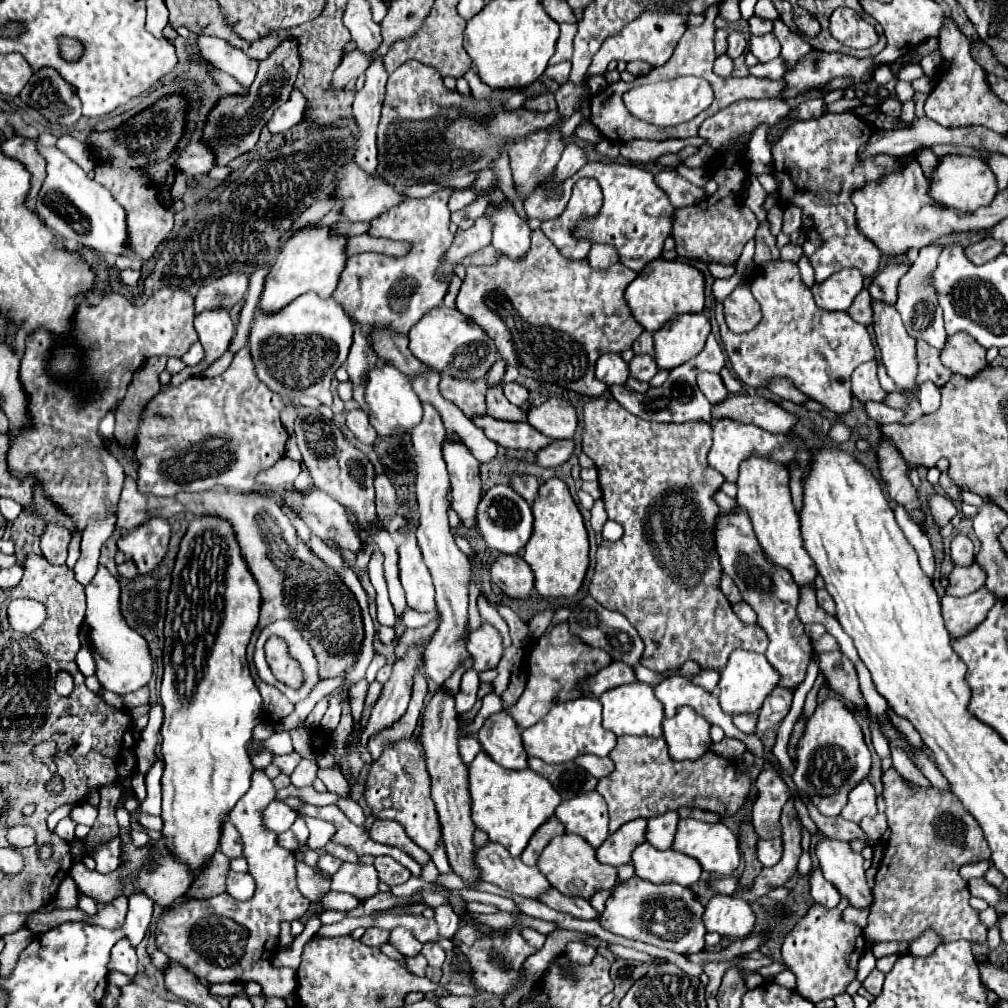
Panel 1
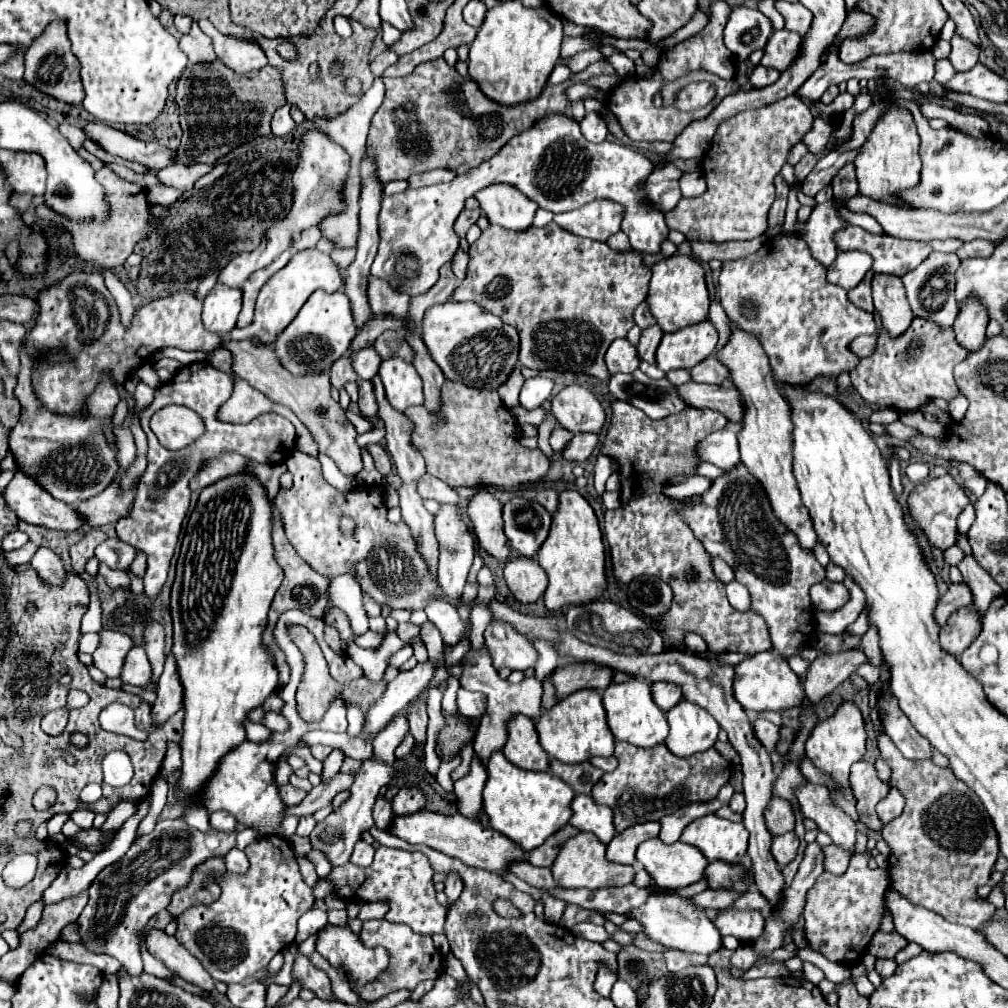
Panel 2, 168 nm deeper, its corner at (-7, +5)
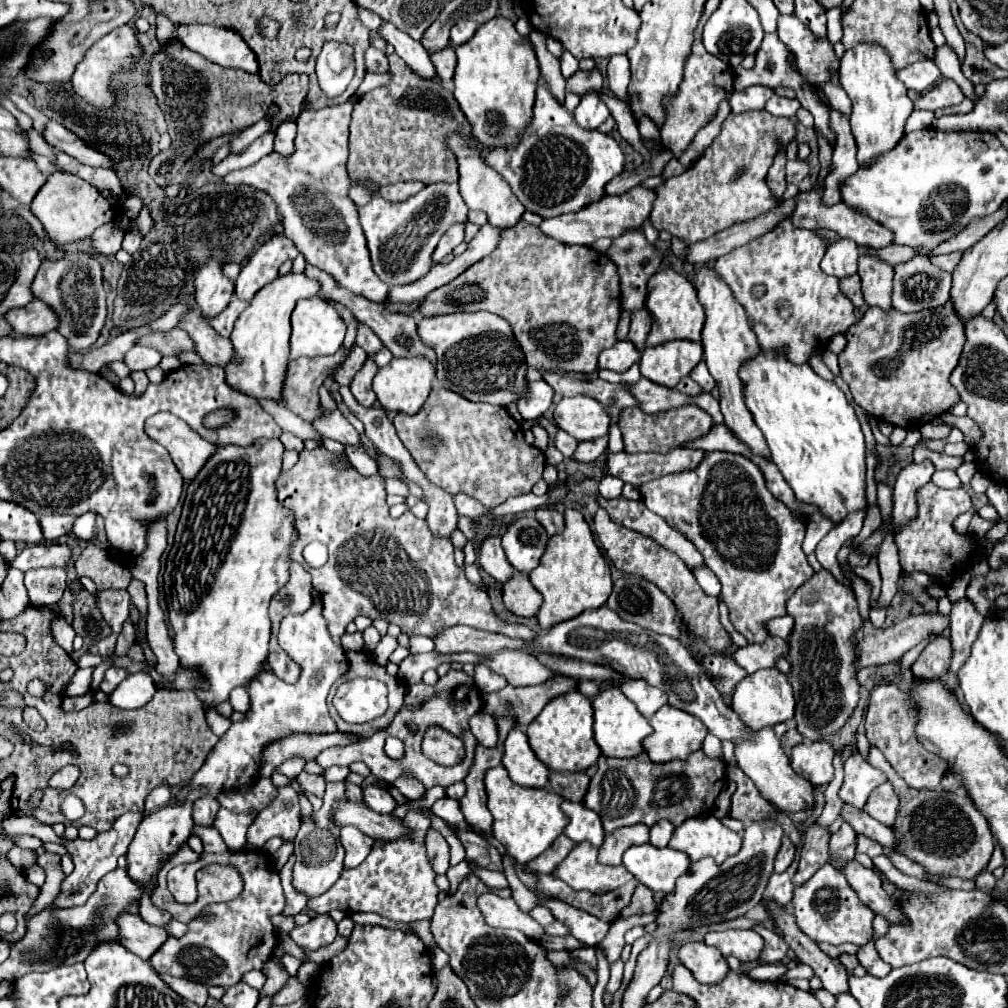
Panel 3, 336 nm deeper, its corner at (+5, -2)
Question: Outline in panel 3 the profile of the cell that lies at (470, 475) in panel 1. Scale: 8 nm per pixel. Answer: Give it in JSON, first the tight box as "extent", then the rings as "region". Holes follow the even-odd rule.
{"extent":[479,538,515,584],"region":[[[499,538],[483,542],[481,552],[479,552],[479,564],[485,572],[489,572],[501,584],[505,580],[509,580],[509,576],[513,576],[513,572],[515,572],[515,568],[505,558],[505,552],[503,552]]]}

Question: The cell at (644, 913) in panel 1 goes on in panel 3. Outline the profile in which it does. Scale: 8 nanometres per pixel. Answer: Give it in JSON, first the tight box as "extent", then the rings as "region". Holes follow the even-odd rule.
{"extent":[679,942,729,984],"region":[[[703,942],[685,944],[679,950],[679,960],[701,984],[719,984],[729,972],[729,964],[723,954]]]}

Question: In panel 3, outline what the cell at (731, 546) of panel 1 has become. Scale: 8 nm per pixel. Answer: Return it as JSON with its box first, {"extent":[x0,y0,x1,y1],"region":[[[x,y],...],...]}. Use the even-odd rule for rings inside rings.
{"extent":[639,452,813,642],"region":[[[705,452],[705,460],[701,460],[701,468],[693,472],[681,472],[677,476],[661,476],[659,480],[651,480],[649,484],[641,484],[639,492],[643,496],[643,504],[659,514],[671,528],[681,532],[687,540],[695,544],[701,552],[705,564],[717,574],[723,590],[721,596],[729,608],[729,618],[733,626],[749,640],[763,642],[769,634],[763,628],[765,620],[785,616],[785,602],[793,596],[793,592],[813,576],[813,568],[809,566],[801,544],[805,538],[805,522],[803,518],[793,516],[793,512],[773,498],[773,494],[765,486],[765,478],[761,470],[741,454],[729,452]]]}

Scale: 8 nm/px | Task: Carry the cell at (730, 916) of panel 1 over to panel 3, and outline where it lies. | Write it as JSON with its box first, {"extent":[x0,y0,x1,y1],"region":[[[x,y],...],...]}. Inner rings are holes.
{"extent":[705,930,765,962],"region":[[[725,930],[707,934],[705,944],[715,946],[725,956],[735,956],[741,962],[757,962],[765,942],[755,930]]]}

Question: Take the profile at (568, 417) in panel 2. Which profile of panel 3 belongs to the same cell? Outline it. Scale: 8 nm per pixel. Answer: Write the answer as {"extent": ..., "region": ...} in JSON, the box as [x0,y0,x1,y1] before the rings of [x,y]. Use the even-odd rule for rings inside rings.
{"extent":[555,396,611,440],"region":[[[587,396],[563,398],[555,408],[557,426],[575,440],[595,440],[609,432],[611,418],[603,404]]]}

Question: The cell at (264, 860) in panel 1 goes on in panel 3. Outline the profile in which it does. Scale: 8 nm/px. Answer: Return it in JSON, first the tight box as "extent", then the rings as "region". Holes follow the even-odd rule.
{"extent":[153,852,285,988],"region":[[[203,852],[197,862],[187,866],[175,866],[167,874],[169,890],[183,890],[195,888],[195,874],[203,866],[211,862],[235,864],[245,880],[245,890],[241,898],[209,904],[195,920],[191,920],[189,932],[183,938],[169,936],[165,944],[153,954],[153,968],[161,974],[171,974],[179,978],[187,978],[205,986],[223,986],[229,988],[241,980],[241,976],[249,970],[261,970],[263,964],[273,954],[275,946],[279,944],[275,928],[271,924],[271,916],[279,914],[285,906],[285,894],[281,888],[279,874],[273,872],[269,866],[269,856],[265,852],[223,852],[223,854],[207,854]],[[205,914],[215,914],[215,920],[209,924],[205,922]]]}

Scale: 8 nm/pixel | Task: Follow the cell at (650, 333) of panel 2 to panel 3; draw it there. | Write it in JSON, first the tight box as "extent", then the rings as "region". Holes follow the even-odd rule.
{"extent":[629,308,651,350],"region":[[[641,308],[637,312],[631,314],[631,330],[629,330],[629,340],[633,340],[633,344],[643,350],[645,348],[645,338],[651,330],[651,316],[647,308]]]}

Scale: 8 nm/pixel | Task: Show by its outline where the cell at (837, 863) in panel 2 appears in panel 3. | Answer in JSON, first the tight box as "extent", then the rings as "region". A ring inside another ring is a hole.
{"extent":[829,824,857,860],"region":[[[843,824],[837,832],[833,832],[829,842],[829,854],[837,860],[851,860],[855,856],[857,846],[857,832],[851,824]]]}

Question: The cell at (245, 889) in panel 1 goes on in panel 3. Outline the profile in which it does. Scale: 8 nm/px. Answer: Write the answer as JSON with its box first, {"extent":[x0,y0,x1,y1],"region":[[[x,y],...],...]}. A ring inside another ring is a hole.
{"extent":[193,824,227,852],"region":[[[195,824],[193,828],[193,834],[201,838],[203,846],[205,846],[205,852],[225,852],[227,846],[221,838],[221,834],[217,832],[215,826],[201,826],[201,824]]]}

